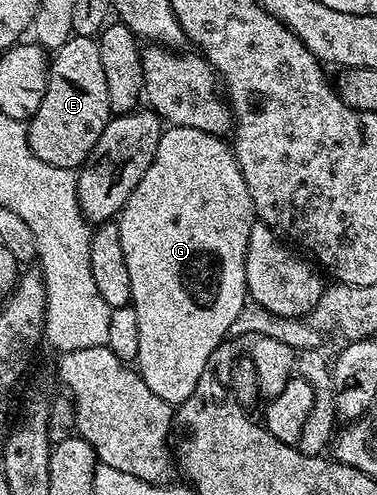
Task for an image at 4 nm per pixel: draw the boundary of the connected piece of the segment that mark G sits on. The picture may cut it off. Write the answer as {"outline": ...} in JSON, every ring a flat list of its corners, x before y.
{"outline":[[169,126,160,136,154,161,150,161,150,169,146,169,142,181,134,185,134,193,130,193,126,205,120,210,118,216,122,253,126,253,126,269,130,269,130,293,132,294,130,305,138,313,138,357,134,363,146,381,146,385,150,385,151,391,158,393,162,401,173,405,184,403,190,397,190,393,194,393,198,381,204,378,209,370,208,363,213,362,214,349,218,349,218,345,229,338,234,317,242,313,248,295,246,253,250,229,254,222,252,198,246,189,246,181,242,177,242,169,238,165,233,148,229,144,227,147,224,142,221,136,211,135,202,129]]}

